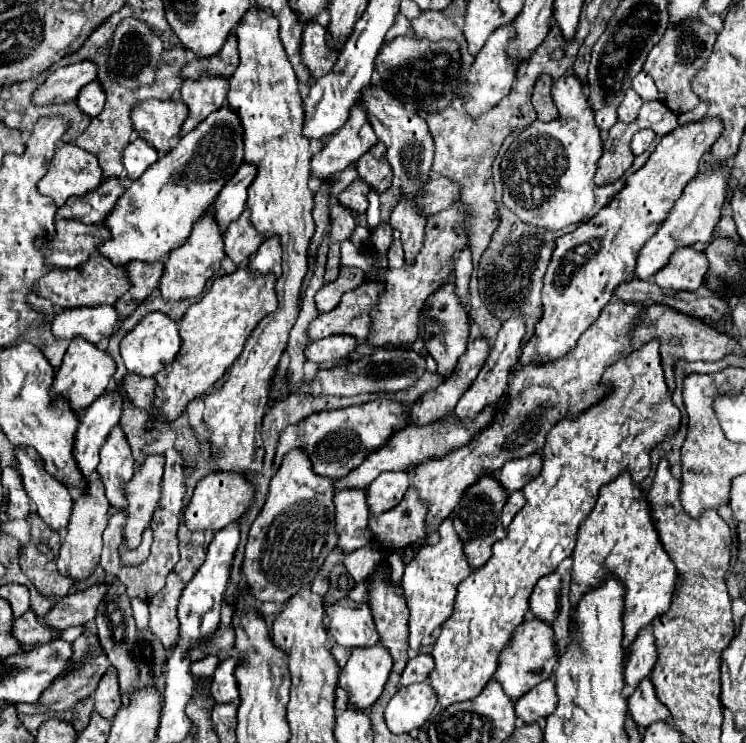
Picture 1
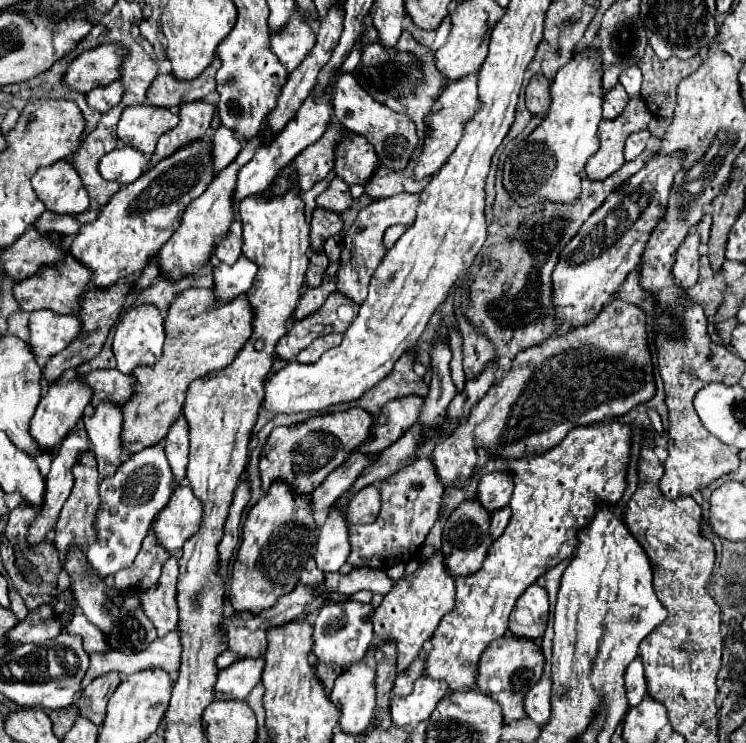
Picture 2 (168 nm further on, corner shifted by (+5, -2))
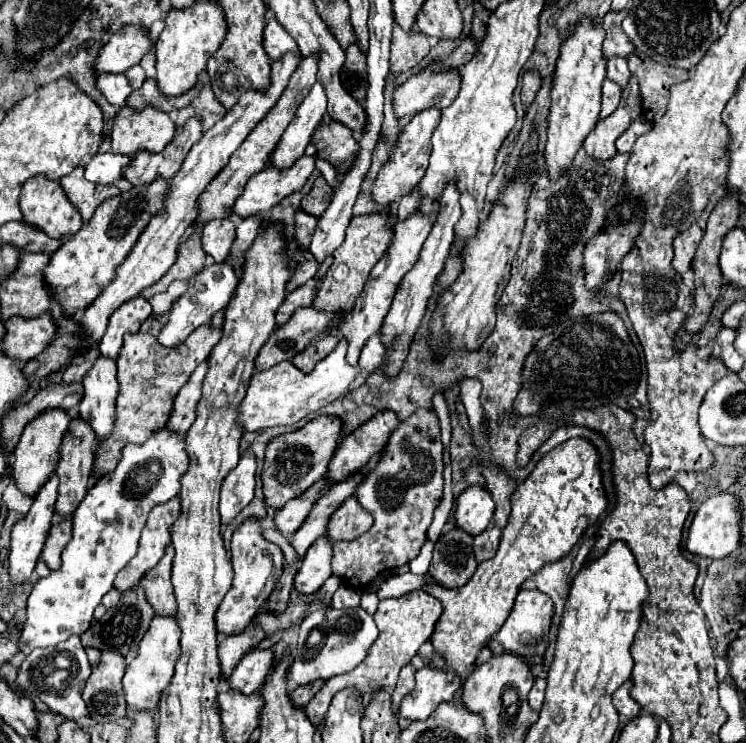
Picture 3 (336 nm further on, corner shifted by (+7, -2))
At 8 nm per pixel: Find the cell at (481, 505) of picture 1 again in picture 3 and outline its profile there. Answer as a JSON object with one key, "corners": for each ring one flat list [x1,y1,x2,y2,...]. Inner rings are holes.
{"corners":[[453,528,451,532,439,536,435,542,429,576,445,588,465,586,477,568,471,544,473,538,459,528]]}

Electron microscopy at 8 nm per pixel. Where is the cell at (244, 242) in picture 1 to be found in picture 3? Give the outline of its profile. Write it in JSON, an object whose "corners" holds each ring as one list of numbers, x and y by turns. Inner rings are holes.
{"corners":[[229,218,209,220,201,232,203,250,215,258,215,262,225,262,235,240,235,224]]}

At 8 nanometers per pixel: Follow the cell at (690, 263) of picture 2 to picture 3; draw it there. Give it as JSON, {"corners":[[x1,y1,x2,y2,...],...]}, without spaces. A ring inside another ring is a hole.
{"corners":[[693,224,689,226,685,232,677,234,675,240,673,240,673,268,679,272,679,274,685,274,687,270,691,270,691,260,695,256,695,250,701,242,701,236,703,236,703,230]]}

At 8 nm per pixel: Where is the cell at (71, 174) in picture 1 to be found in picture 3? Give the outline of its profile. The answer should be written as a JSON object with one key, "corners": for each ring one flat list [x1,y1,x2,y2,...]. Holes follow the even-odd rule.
{"corners":[[37,176,37,178,27,180,21,190,19,202,21,202,21,210,23,210,23,222,29,226,35,226,35,228,41,228,49,238,63,240,65,236,75,234,83,226,81,216,77,214,73,204,65,198,65,192,61,190,59,182,47,180,45,176]]}

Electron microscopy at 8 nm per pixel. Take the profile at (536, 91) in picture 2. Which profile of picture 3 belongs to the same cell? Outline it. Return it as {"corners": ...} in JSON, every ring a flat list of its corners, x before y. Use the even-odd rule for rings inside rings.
{"corners":[[527,70,523,74,523,84,521,84,521,100,523,104,531,104,537,96,541,88,541,76,537,74,537,70]]}

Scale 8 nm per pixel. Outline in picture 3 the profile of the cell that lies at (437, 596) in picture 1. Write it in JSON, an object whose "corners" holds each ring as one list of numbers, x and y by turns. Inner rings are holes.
{"corners":[[415,590,411,594,405,594,401,598,391,598,391,600,383,600,379,602,379,608,377,612,373,614,373,620,379,628,379,638,375,640,375,644,371,646,367,658,355,668,351,670,349,674,341,674,337,678,331,678,323,684,323,688,311,698,311,702,303,708,307,718,319,726,323,720,325,720,325,714,327,714,327,708,331,704,331,698,343,690,343,688,349,688,353,686,355,690,361,692,361,696,369,702,371,696,379,690,391,690,395,688,395,682,397,682,397,676,399,676,399,670,411,662,411,658,417,654,417,650,421,648,423,642,427,642,433,634,433,628,437,624,437,618,441,616,441,604,429,596,427,592,423,590]]}

